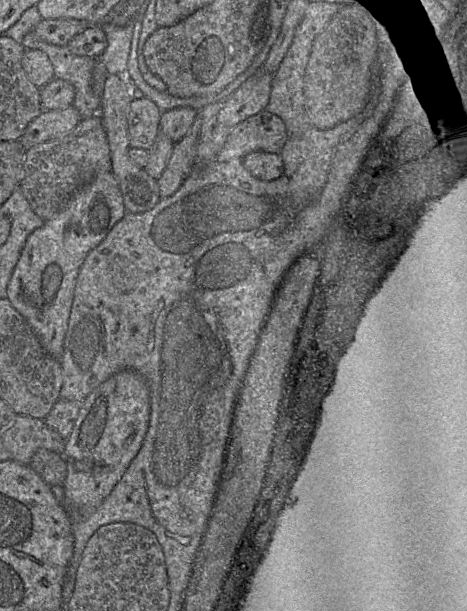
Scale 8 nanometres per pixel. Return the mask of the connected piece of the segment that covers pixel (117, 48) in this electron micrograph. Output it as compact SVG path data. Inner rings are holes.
M103 21L98 25L101 25L107 38L107 47L100 56L100 60L109 75L126 72L134 23L116 26L109 23L109 21Z

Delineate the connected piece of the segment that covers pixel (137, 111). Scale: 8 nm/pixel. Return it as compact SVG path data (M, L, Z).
M149 99L132 100L127 114L129 146L149 151L159 135L161 111Z

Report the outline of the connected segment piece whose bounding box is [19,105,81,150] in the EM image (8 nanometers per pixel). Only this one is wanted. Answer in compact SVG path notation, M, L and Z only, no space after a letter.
M73 105L66 109L42 111L28 124L19 142L27 150L37 144L68 135L80 121L79 112Z

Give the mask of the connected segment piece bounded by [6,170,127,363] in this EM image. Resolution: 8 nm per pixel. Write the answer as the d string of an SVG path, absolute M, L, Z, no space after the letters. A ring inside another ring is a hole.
M111 170L104 171L81 188L62 211L31 233L21 251L6 298L27 320L44 350L60 363L80 268L89 252L126 213L116 178Z

